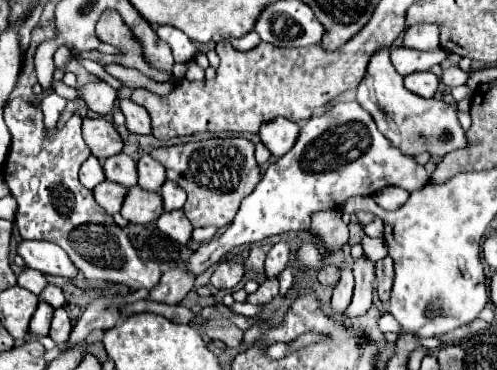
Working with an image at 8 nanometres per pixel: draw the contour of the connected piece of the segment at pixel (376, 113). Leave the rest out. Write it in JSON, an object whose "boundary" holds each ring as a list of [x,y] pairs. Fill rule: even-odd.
{"boundary":[[[383,47],[373,53],[367,65],[367,73],[357,89],[359,105],[371,113],[379,131],[405,155],[419,155],[429,151],[431,157],[443,157],[455,149],[467,147],[469,139],[457,119],[457,111],[439,99],[423,99],[415,93],[409,93],[403,87],[403,77],[393,69],[389,53],[391,47]]]}

